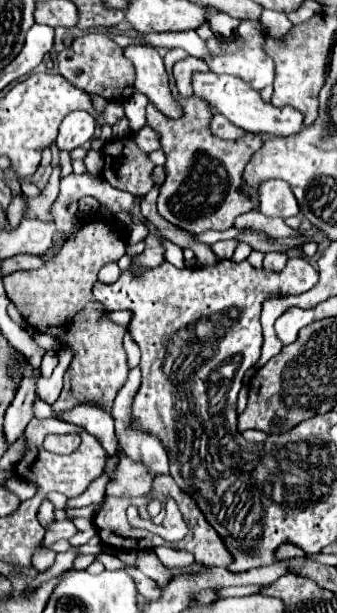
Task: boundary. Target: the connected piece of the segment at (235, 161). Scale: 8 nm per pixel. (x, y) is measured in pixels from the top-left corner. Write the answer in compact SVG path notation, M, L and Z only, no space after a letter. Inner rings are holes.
M170 49L164 55L164 65L168 73L169 87L172 97L182 107L184 115L178 119L168 119L162 115L152 103L146 107L146 127L154 129L160 135L160 149L166 155L166 181L160 187L158 195L158 211L160 215L180 215L180 227L190 233L204 233L208 229L226 231L234 225L234 219L254 207L258 201L250 201L240 193L242 187L242 171L250 157L262 147L262 139L244 137L240 141L222 141L214 137L208 129L208 121L212 111L198 97L180 97L176 93L175 81L171 77L172 68L180 57L188 53L182 49Z

